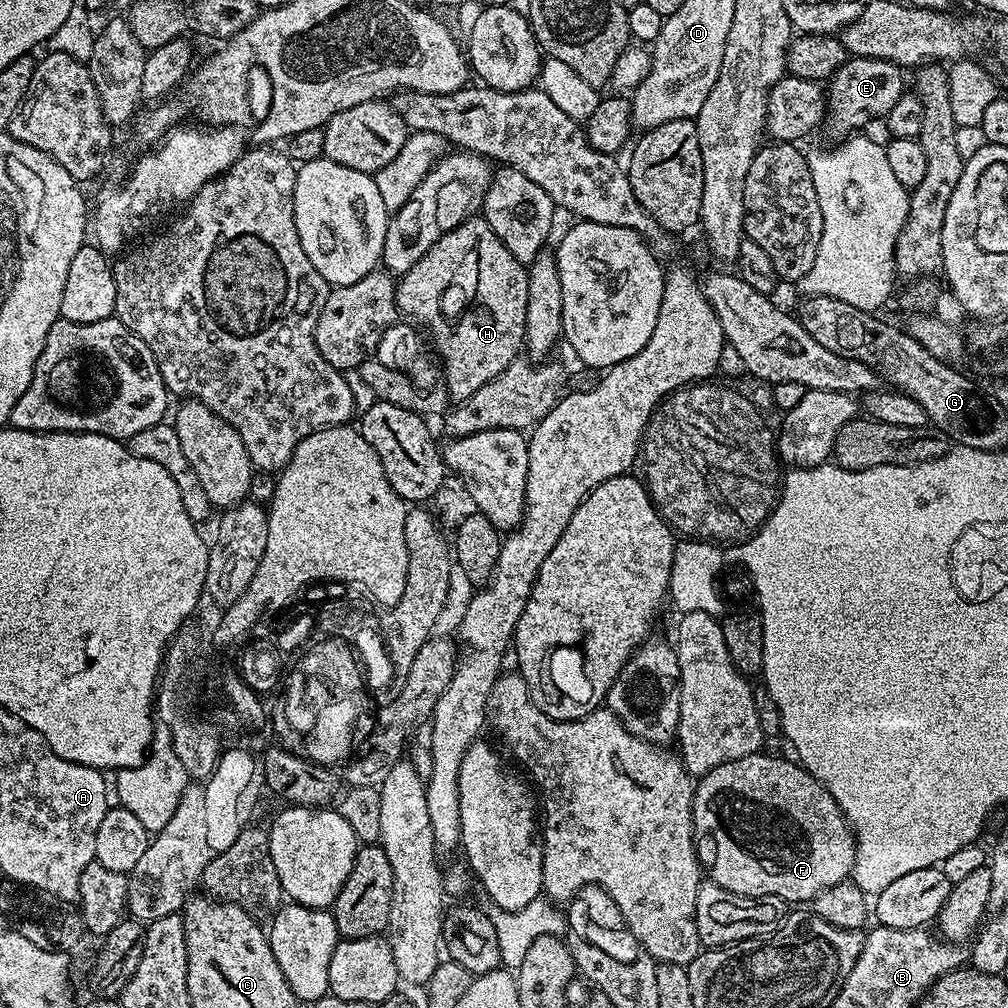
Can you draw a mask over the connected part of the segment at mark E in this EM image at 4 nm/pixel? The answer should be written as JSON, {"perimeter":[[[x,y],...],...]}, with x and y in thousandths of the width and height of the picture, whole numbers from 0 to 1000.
{"perimeter":[[[850,56],[843,58],[836,65],[824,75],[819,83],[819,123],[830,131],[830,136],[837,137],[848,132],[856,123],[861,123],[864,119],[880,116],[883,109],[887,109],[887,101],[898,94],[897,75],[892,66],[884,63],[882,60],[868,60],[862,56]]]}

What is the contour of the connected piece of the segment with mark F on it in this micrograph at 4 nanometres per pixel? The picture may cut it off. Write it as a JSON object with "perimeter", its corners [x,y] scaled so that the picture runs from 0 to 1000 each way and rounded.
{"perimeter":[[[757,745],[708,760],[689,775],[687,830],[694,860],[705,876],[733,889],[774,893],[809,893],[815,883],[838,876],[849,854],[849,828],[827,792],[789,753],[758,750]]]}

